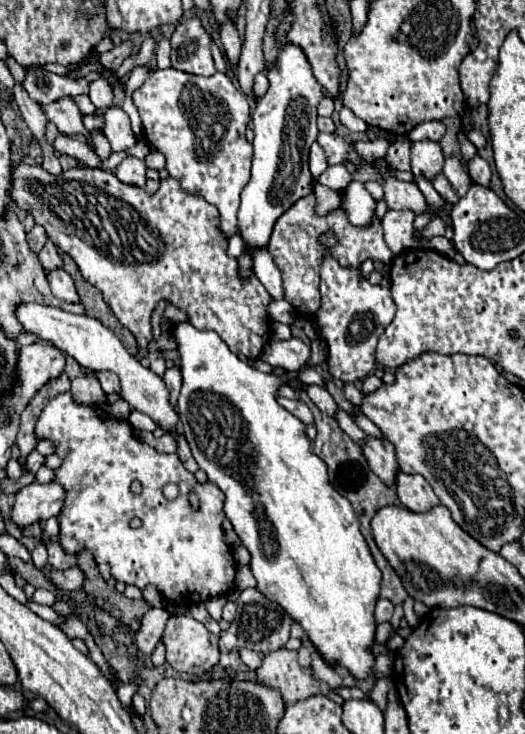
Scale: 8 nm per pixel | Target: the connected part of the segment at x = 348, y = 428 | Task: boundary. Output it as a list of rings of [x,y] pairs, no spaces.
[[[339,408],[339,410],[335,412],[333,418],[337,420],[337,424],[339,424],[339,426],[341,426],[341,428],[343,428],[343,430],[345,430],[345,432],[347,432],[347,434],[357,442],[357,444],[363,444],[363,442],[365,442],[365,438],[367,438],[365,432],[355,424],[355,420],[353,420],[345,410]]]

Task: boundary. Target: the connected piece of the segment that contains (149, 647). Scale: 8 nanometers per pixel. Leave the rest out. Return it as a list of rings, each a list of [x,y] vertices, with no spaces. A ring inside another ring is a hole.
[[[149,608],[141,618],[141,628],[137,630],[137,648],[141,654],[151,656],[155,644],[161,640],[163,628],[169,620],[165,608]]]

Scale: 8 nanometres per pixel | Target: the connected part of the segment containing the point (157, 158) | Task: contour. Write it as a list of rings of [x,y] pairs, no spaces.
[[[155,151],[150,153],[144,159],[145,165],[148,169],[155,169],[157,171],[162,170],[165,167],[165,157],[160,153]]]

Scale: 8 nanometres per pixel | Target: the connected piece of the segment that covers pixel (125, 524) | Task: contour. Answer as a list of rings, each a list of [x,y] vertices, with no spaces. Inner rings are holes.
[[[61,392],[61,394],[53,396],[53,398],[47,402],[47,406],[43,408],[43,412],[41,412],[41,416],[39,416],[37,424],[35,424],[35,432],[33,432],[33,434],[35,434],[37,440],[51,440],[51,442],[55,444],[55,454],[61,456],[61,460],[63,460],[61,466],[55,470],[55,480],[53,480],[53,482],[61,484],[63,490],[65,490],[65,504],[63,504],[63,508],[61,508],[61,512],[59,512],[59,516],[57,516],[57,522],[59,522],[59,528],[61,528],[61,532],[59,532],[59,544],[61,544],[61,548],[63,548],[67,554],[79,554],[81,550],[89,550],[89,552],[93,554],[95,562],[99,562],[99,564],[101,564],[101,562],[109,564],[111,576],[113,576],[117,582],[123,582],[125,586],[133,584],[133,586],[137,586],[139,590],[145,590],[145,586],[153,584],[153,586],[157,588],[157,592],[161,592],[161,594],[165,596],[167,602],[179,604],[179,606],[193,606],[193,604],[205,602],[205,600],[209,600],[209,598],[213,598],[213,596],[221,596],[221,594],[233,590],[233,586],[235,586],[235,560],[233,560],[231,548],[229,548],[229,546],[225,544],[225,540],[223,540],[223,528],[221,528],[221,522],[225,520],[225,514],[223,514],[223,510],[221,510],[223,500],[225,500],[225,494],[221,494],[221,490],[219,490],[217,486],[213,486],[211,482],[197,484],[195,476],[193,476],[189,470],[185,470],[185,466],[181,464],[181,460],[179,460],[177,454],[161,454],[161,452],[157,452],[155,448],[151,448],[149,444],[145,444],[143,440],[139,440],[139,438],[133,434],[133,428],[131,428],[129,422],[125,422],[125,420],[111,420],[111,418],[99,416],[99,414],[97,414],[97,408],[75,402],[71,392]],[[131,480],[139,480],[139,482],[143,484],[143,492],[141,492],[141,494],[133,494],[133,492],[129,490]],[[167,484],[179,486],[179,496],[177,496],[175,500],[167,500],[167,498],[163,496],[163,486],[167,486]],[[191,488],[197,492],[197,496],[199,496],[199,500],[201,500],[199,510],[193,510],[191,504],[189,504],[189,500],[187,500],[187,494],[189,494]],[[135,516],[141,518],[141,526],[139,526],[137,530],[133,530],[133,528],[129,526],[131,518],[135,518]]]

